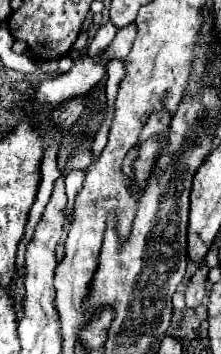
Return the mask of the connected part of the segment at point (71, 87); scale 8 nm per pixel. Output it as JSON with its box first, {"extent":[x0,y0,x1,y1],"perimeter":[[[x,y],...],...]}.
{"extent":[36,52,106,106],"perimeter":[[[76,52],[76,60],[74,60],[74,66],[70,68],[70,72],[42,82],[36,92],[36,100],[40,104],[56,106],[70,98],[84,96],[88,90],[94,88],[94,84],[98,80],[102,80],[102,76],[106,72],[106,66],[100,62],[100,56],[102,54],[88,58],[88,56],[80,56]]]}

